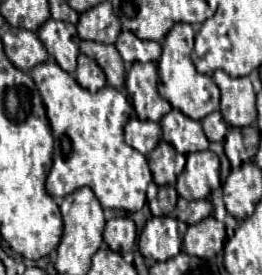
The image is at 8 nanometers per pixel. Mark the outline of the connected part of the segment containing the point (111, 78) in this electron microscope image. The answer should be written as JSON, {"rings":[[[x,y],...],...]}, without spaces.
{"rings":[[[81,41],[81,53],[87,53],[97,65],[105,71],[107,83],[119,91],[125,91],[125,65],[119,57],[119,51],[115,45],[105,45],[97,41]]]}

